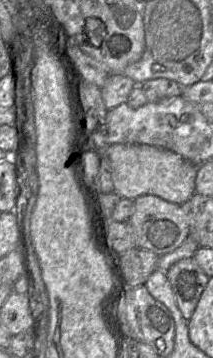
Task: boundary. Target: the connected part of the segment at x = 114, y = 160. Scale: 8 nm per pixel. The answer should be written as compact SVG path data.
M113 144L107 154L111 166L114 191L120 198L136 199L142 195L154 195L170 203L184 204L195 194L197 168L191 162L170 150L147 144Z

